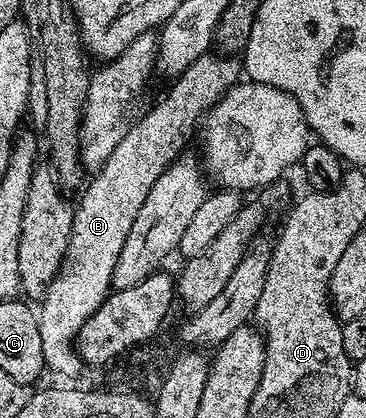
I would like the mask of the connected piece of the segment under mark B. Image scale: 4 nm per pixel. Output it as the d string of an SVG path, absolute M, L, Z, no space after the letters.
M209 53L198 57L198 61L194 61L190 64L181 75L175 76L172 88L137 121L136 124L129 126L124 132L124 136L118 141L118 145L114 147L114 153L110 153L110 157L106 159L100 170L95 172L87 180L86 186L83 188L84 196L80 199L80 204L75 204L72 213L72 235L68 239L68 252L64 255L64 263L61 265L59 271L57 271L52 282L48 284L48 290L44 292L42 296L42 302L38 307L38 318L40 320L40 332L42 333L42 353L44 354L44 362L47 370L57 371L60 375L72 375L76 370L82 367L80 362L80 352L76 350L76 338L78 333L82 329L82 325L86 325L86 321L90 321L90 317L98 310L98 308L104 304L105 299L108 298L110 292L113 290L112 286L112 274L114 273L114 265L118 265L118 253L122 253L122 245L126 242L126 233L130 233L130 225L134 225L134 217L138 217L138 209L142 209L142 201L146 201L146 193L150 193L150 189L154 185L154 181L158 181L158 177L162 177L162 173L166 167L169 167L174 160L179 159L184 147L188 143L188 138L196 131L196 126L201 126L202 120L207 116L209 107L215 105L224 95L232 88L236 83L241 82L242 79L242 63L239 58L229 57L219 53Z

